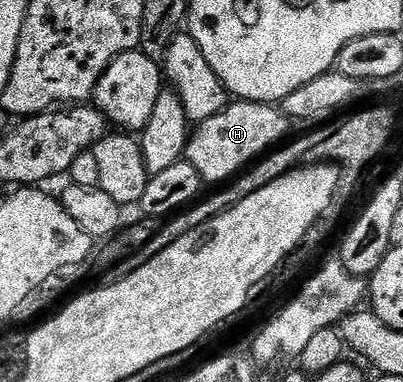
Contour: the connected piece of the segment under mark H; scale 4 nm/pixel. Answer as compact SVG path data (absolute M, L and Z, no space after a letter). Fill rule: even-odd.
M251 100L231 102L190 133L185 159L208 185L219 186L242 173L256 158L274 149L284 139L282 136L287 127L289 121L276 105L255 104Z

